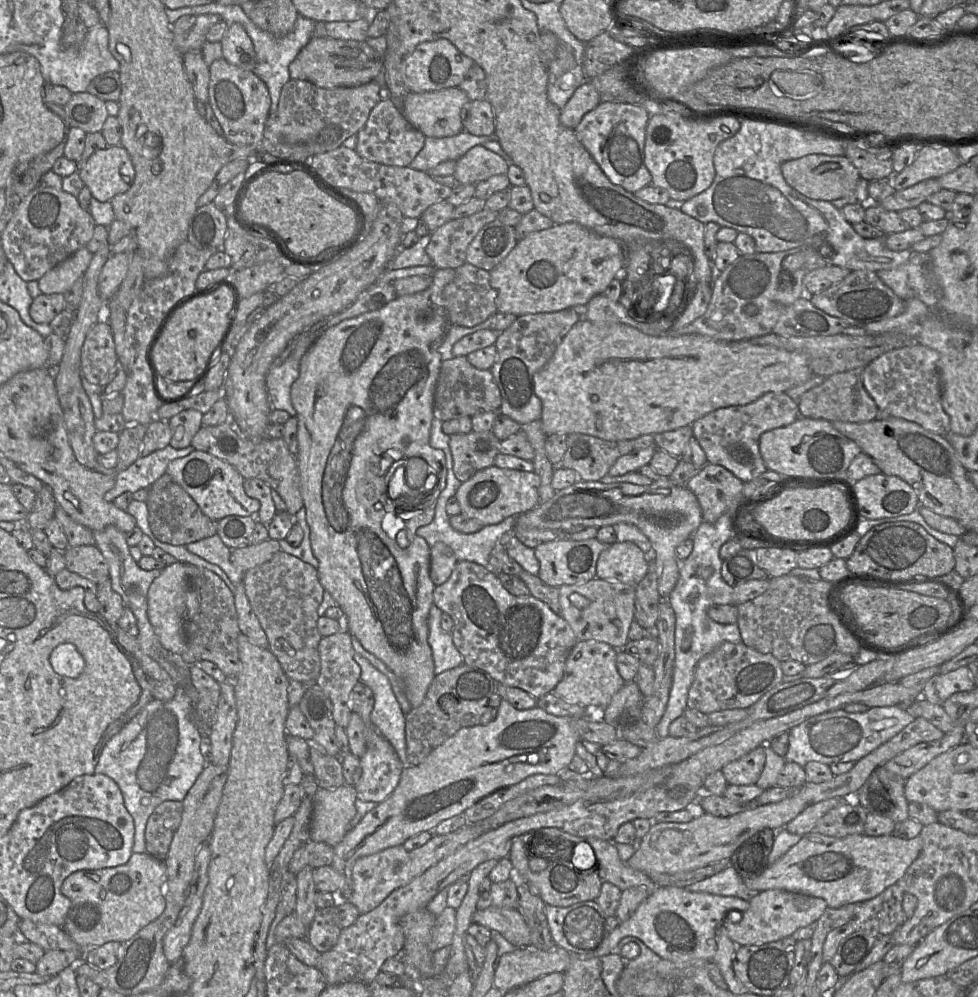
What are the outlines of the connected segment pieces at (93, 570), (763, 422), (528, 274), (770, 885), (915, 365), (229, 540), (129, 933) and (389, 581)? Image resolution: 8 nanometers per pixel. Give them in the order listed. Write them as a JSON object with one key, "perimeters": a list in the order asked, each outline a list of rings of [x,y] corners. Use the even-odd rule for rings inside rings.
{"perimeters":[[[[95,544],[68,547],[62,552],[69,571],[95,584],[109,578],[109,564]]],[[[768,392],[749,404],[719,408],[708,413],[693,422],[692,430],[709,463],[723,466],[746,483],[767,470],[759,450],[761,434],[787,426],[799,417],[797,401],[785,392]]],[[[568,222],[530,233],[518,241],[506,258],[490,271],[490,285],[496,291],[497,312],[511,313],[517,317],[557,312],[576,305],[587,305],[594,296],[603,294],[614,278],[620,277],[624,266],[625,251],[619,241],[598,235],[575,222]]],[[[812,831],[802,836],[797,844],[769,865],[761,875],[745,879],[744,882],[753,891],[781,889],[822,898],[829,908],[839,908],[852,903],[863,903],[896,884],[919,856],[922,847],[923,840],[920,835],[912,839],[903,839],[894,834],[876,837],[865,834],[831,837]]],[[[913,342],[886,352],[870,362],[863,369],[862,382],[878,409],[889,411],[893,417],[915,422],[924,429],[940,436],[947,436],[950,434],[950,418],[942,406],[942,384],[938,370],[939,358],[940,354],[936,350]]],[[[229,515],[217,522],[217,534],[230,549],[247,546],[256,522],[254,516]]],[[[133,852],[124,865],[75,871],[61,886],[62,894],[71,902],[62,928],[84,950],[111,941],[123,943],[164,912],[166,881],[164,861],[147,852]]],[[[435,269],[432,275],[432,283],[427,289],[410,295],[398,296],[378,310],[343,320],[326,329],[302,357],[299,377],[291,386],[291,402],[296,410],[296,418],[298,421],[298,452],[296,454],[296,463],[299,473],[299,487],[303,499],[303,507],[306,510],[306,521],[310,529],[312,552],[319,562],[317,568],[319,582],[342,609],[345,629],[358,639],[365,650],[383,661],[401,679],[404,685],[405,695],[412,708],[421,705],[435,677],[432,650],[428,644],[428,617],[430,608],[434,604],[433,591],[436,586],[429,575],[430,546],[416,532],[418,528],[426,526],[433,521],[438,497],[447,483],[445,455],[440,449],[435,449],[430,446],[430,429],[432,420],[434,419],[434,392],[442,364],[438,348],[444,342],[449,330],[453,326],[445,307],[443,290],[454,277],[455,269]],[[410,458],[421,458],[427,462],[431,474],[436,476],[435,479],[431,478],[435,485],[427,495],[423,494],[423,497],[419,499],[421,502],[417,503],[417,506],[414,506],[412,509],[398,508],[396,505],[404,503],[405,498],[392,500],[387,493],[384,476],[377,475],[377,470],[380,469],[382,459],[389,459],[394,462],[404,459],[408,461]],[[403,530],[406,530],[410,541],[410,545],[404,549],[400,548],[397,543],[398,533]]]]}

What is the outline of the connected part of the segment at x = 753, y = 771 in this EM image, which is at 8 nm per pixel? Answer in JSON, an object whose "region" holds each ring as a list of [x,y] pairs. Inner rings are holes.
{"region":[[[759,746],[743,757],[726,764],[722,773],[730,785],[756,784],[766,761],[764,746]]]}

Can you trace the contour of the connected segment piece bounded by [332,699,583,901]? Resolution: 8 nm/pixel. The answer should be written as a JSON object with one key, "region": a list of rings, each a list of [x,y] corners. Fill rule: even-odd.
{"region":[[[502,699],[497,717],[487,725],[478,724],[459,729],[435,748],[422,763],[404,768],[395,790],[383,802],[367,812],[334,847],[332,866],[342,877],[342,886],[336,893],[339,900],[348,901],[351,897],[352,869],[359,858],[402,845],[407,839],[423,831],[430,831],[440,822],[464,813],[494,791],[516,785],[534,774],[557,775],[562,769],[567,768],[576,755],[576,744],[581,740],[576,732],[576,720],[581,718],[583,717],[555,716],[538,706],[518,710],[507,700]]]}

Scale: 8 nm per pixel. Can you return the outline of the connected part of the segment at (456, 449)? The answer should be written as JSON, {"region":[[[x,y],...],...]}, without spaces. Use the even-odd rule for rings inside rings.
{"region":[[[492,431],[451,435],[449,448],[456,478],[463,483],[479,470],[494,465],[500,442]]]}

